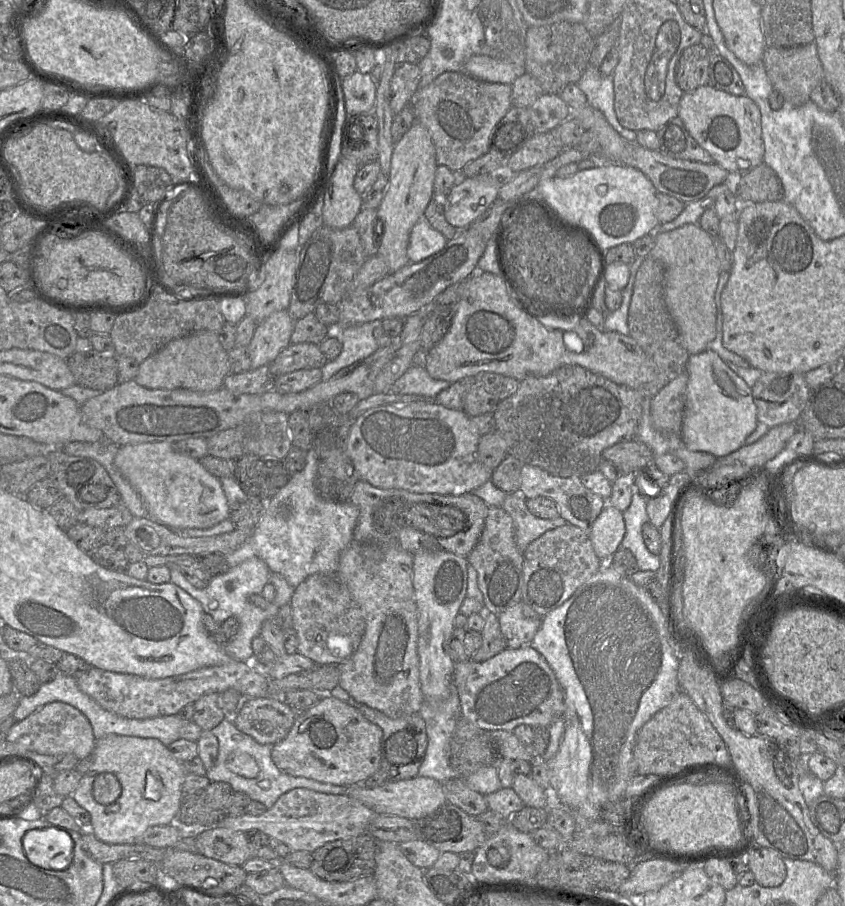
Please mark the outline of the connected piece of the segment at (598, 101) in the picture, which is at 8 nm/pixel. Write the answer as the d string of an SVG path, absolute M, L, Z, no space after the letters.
M588 66L583 76L576 83L587 97L587 104L600 110L609 124L627 141L636 142L637 133L622 126L616 116L614 108L613 75L601 74L599 68Z

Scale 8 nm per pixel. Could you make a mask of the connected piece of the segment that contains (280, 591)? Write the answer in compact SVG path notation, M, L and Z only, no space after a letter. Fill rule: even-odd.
M252 557L241 564L231 567L226 573L212 576L211 580L204 588L196 588L189 583L178 569L170 569L170 582L179 586L200 602L204 613L209 614L213 619L222 624L229 617L235 617L240 622L237 636L230 641L223 649L232 659L246 662L254 652L252 640L260 635L262 624L274 618L283 605L290 604L294 589L286 579L278 574L271 573L267 564L257 558ZM271 582L275 588L275 598L267 609L261 609L249 601L252 594L261 594L263 587Z

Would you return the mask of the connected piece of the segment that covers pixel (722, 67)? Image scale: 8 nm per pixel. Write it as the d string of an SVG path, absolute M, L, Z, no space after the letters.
M709 53L708 85L734 96L745 96L743 82L733 65L719 54Z

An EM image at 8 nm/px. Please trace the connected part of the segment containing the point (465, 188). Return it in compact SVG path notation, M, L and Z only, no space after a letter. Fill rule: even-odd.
M489 174L459 177L458 182L447 193L443 205L446 220L457 229L467 228L498 198L500 187L495 182L490 182Z

